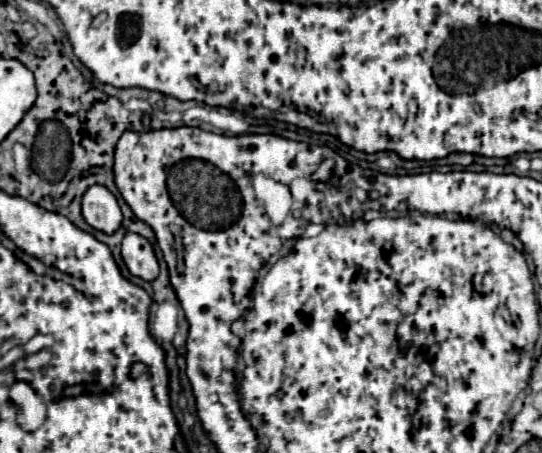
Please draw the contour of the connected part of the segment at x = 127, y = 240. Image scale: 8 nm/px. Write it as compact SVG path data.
M128 232L122 240L122 258L130 270L132 276L144 278L144 280L154 280L158 276L158 258L154 254L154 248L144 236Z

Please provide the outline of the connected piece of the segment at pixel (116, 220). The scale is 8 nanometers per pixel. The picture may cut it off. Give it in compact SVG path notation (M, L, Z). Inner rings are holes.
M100 184L90 186L86 190L82 200L82 216L92 228L102 230L106 234L116 232L116 228L120 228L122 224L122 212L116 196Z

